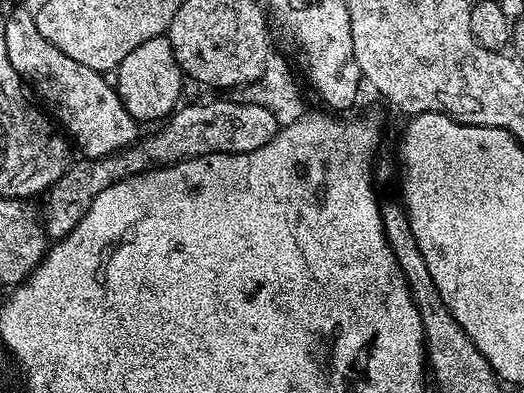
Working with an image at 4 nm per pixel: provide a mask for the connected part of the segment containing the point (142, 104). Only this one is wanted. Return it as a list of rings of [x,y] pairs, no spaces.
[[[166,35],[148,39],[135,50],[131,50],[115,70],[116,76],[115,87],[124,108],[138,122],[144,123],[149,120],[159,122],[166,119],[182,99],[180,96],[185,80]]]

